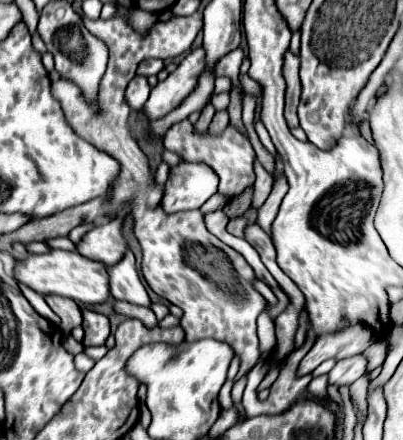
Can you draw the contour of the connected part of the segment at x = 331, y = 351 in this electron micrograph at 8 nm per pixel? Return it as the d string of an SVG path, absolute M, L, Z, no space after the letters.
M347 327L343 333L337 335L325 335L315 341L311 351L301 359L297 375L311 373L317 365L321 365L325 359L347 359L353 355L363 353L371 343L375 343L375 335L367 327Z

